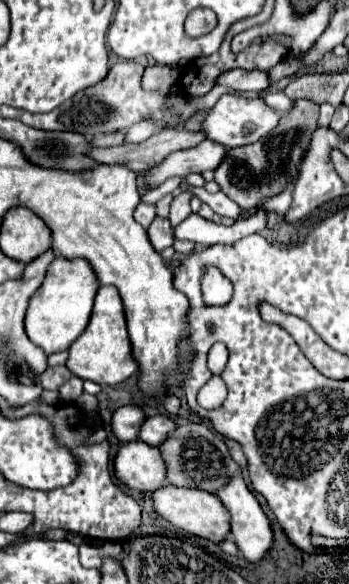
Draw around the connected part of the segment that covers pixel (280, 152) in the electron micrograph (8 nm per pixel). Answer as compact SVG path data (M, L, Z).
M296 100L294 108L290 112L284 112L276 128L264 138L242 148L230 148L216 170L216 182L220 184L222 192L236 200L242 210L254 210L262 196L274 196L282 192L282 188L298 174L296 166L310 146L310 136L318 122L318 108L320 106L312 100Z

